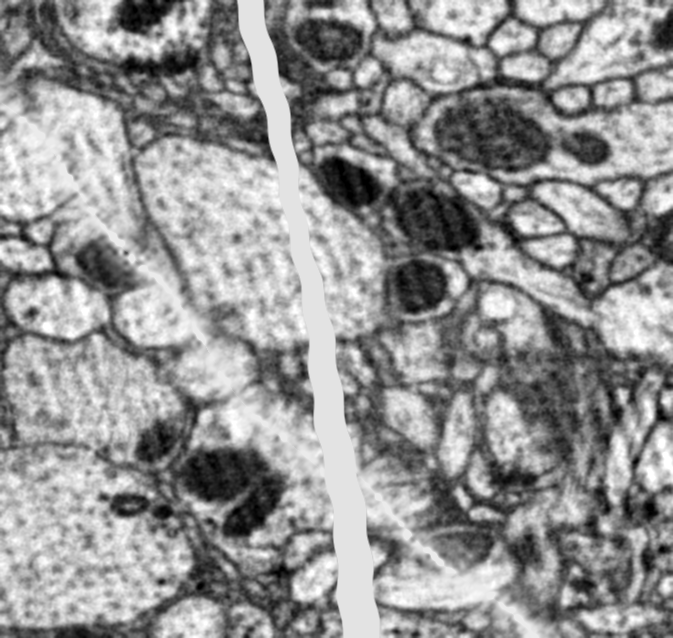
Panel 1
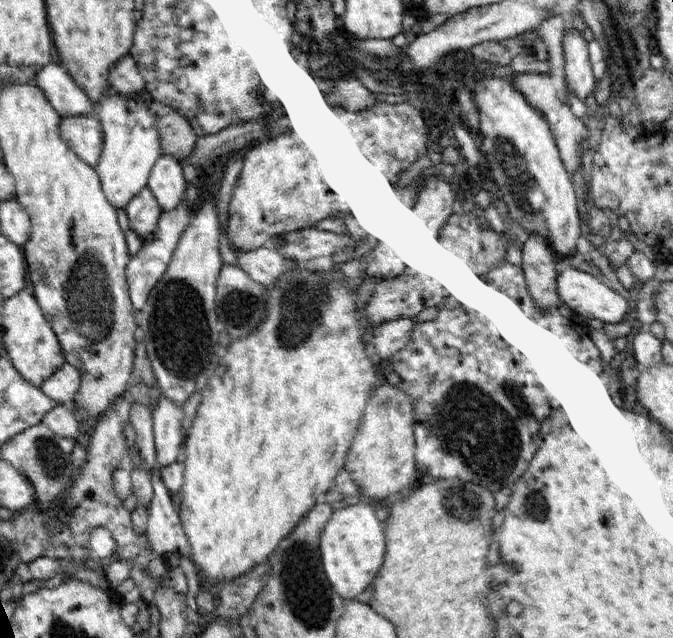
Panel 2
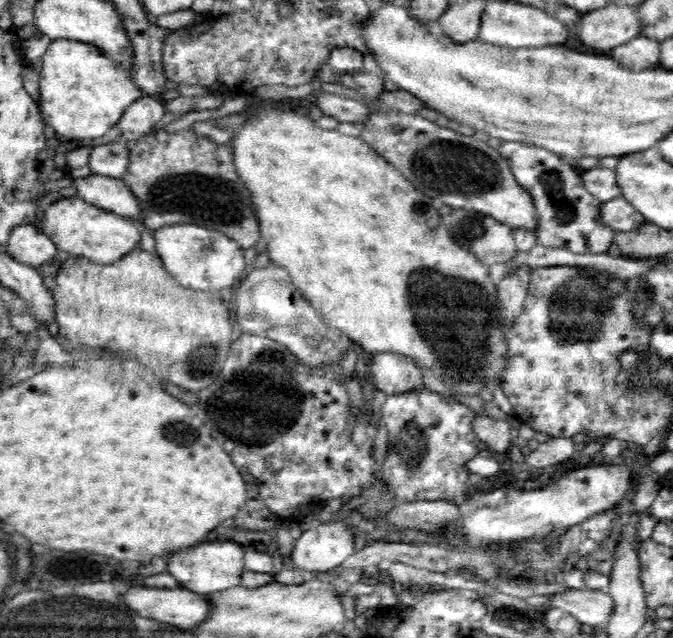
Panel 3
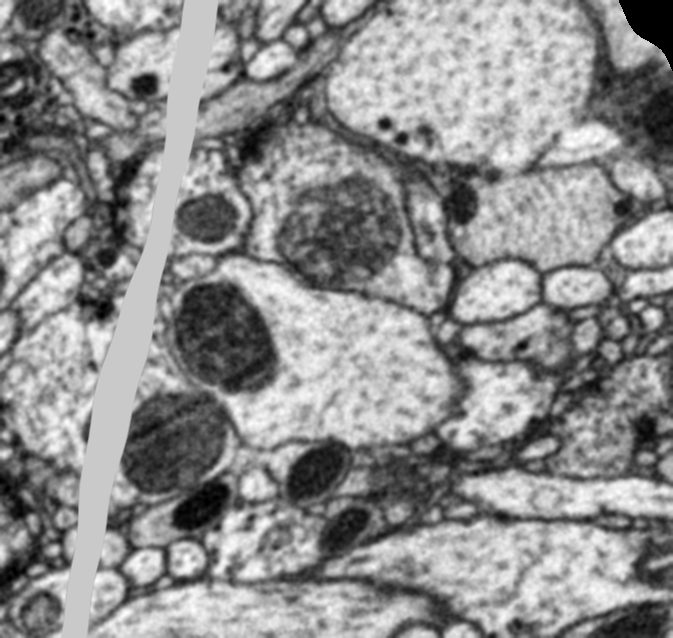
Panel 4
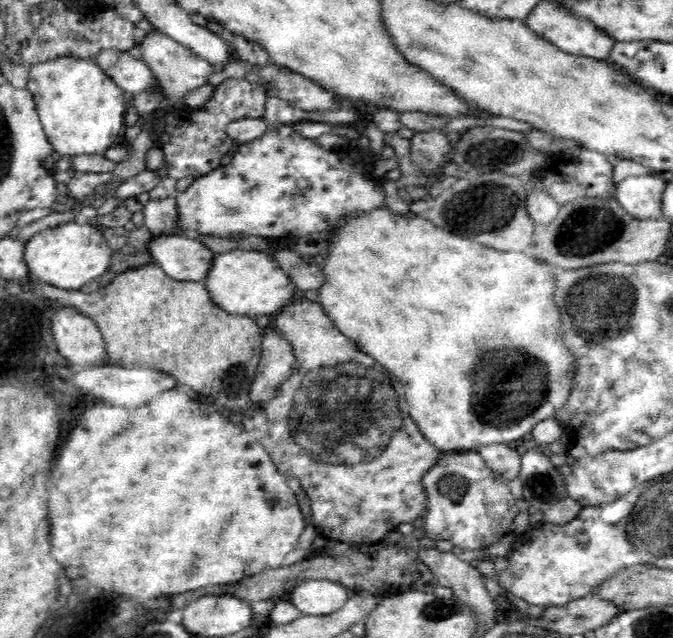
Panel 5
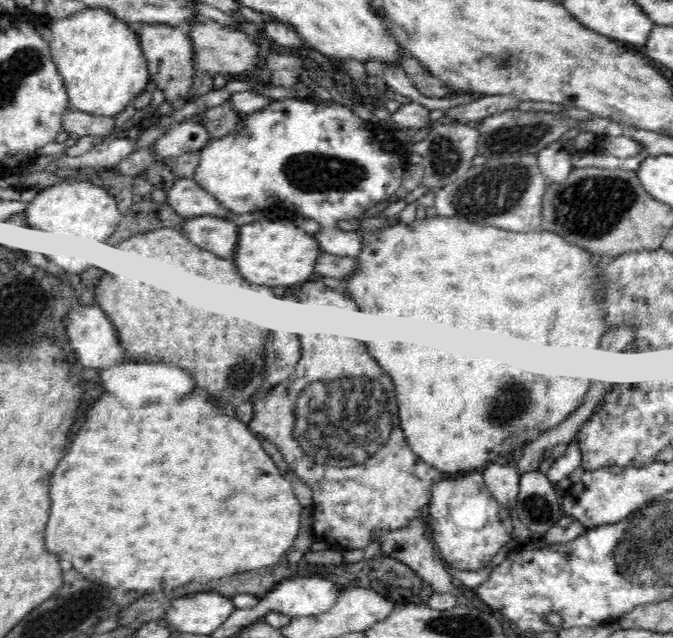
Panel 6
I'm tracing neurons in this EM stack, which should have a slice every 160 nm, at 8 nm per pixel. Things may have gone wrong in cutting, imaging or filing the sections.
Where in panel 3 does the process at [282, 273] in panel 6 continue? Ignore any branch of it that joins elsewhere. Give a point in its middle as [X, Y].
[201, 259]

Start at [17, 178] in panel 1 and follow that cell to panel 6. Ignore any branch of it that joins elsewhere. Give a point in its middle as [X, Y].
[104, 67]

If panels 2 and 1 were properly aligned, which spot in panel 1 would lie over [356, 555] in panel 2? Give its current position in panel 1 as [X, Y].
[150, 319]

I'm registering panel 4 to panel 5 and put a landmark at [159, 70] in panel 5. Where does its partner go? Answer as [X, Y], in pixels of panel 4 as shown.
[668, 453]

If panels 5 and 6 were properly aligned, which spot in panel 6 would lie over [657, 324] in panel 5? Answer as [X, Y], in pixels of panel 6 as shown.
[663, 314]

